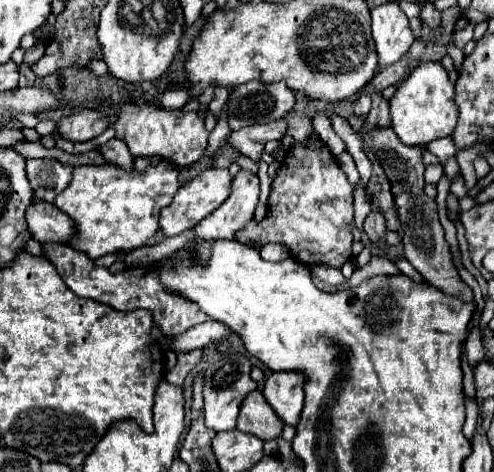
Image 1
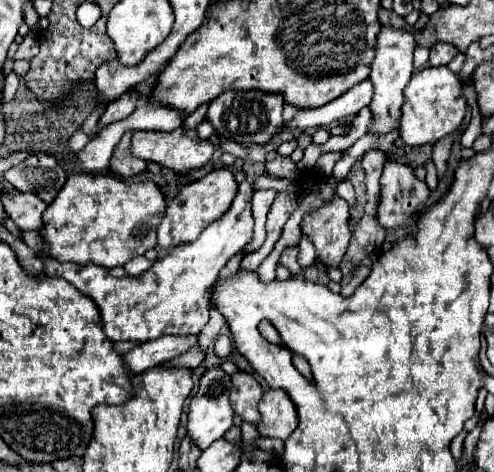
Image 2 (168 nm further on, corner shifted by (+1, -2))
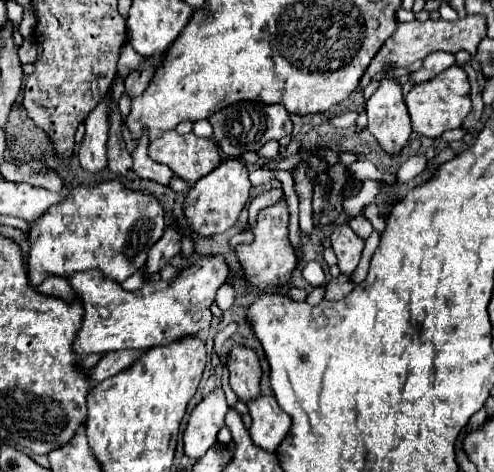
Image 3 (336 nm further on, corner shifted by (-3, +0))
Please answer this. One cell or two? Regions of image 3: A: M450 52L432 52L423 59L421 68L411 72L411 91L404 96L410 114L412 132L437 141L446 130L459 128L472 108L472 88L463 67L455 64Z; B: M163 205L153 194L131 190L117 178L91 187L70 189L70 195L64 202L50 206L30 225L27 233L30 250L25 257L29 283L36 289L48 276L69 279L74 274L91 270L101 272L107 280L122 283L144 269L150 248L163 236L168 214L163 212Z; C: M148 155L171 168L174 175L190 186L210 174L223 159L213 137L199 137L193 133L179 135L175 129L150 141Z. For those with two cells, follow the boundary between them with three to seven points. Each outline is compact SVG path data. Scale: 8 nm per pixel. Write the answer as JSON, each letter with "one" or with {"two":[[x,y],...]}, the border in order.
{"A":{"two":[[454,64],[429,79],[411,85]]},"B":"one","C":"one"}

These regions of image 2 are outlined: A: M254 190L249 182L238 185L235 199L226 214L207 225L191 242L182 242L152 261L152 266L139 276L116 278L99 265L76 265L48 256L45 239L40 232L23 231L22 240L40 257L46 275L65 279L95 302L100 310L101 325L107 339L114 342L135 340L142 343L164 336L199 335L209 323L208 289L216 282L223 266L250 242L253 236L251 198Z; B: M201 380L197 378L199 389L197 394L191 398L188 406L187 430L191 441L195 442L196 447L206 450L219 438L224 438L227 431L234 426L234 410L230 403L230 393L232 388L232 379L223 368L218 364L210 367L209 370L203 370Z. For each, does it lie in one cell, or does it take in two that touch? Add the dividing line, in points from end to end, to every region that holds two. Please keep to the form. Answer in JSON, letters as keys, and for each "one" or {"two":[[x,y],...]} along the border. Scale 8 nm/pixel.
{"A":"one","B":"one"}

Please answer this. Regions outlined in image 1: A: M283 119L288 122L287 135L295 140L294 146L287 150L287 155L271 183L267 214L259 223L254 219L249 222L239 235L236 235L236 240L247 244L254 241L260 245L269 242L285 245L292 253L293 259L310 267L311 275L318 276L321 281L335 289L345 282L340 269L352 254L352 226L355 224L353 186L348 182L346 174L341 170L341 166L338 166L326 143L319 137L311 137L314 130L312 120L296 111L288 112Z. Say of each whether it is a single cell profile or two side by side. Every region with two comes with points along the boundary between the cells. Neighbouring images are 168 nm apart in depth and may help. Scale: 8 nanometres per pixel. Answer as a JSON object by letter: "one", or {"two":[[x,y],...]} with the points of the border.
{"A":{"two":[[310,267],[315,263],[325,263],[339,269]]}}

